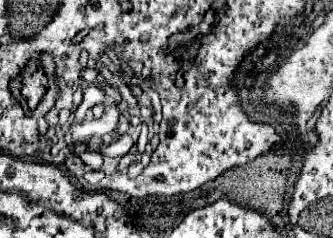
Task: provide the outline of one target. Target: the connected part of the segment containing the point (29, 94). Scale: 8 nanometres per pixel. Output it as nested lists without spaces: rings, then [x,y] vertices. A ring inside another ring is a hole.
[[[36,69],[34,73],[26,73],[20,79],[20,93],[28,103],[28,109],[36,109],[38,103],[42,101],[42,97],[48,91],[48,79],[42,73],[42,69]]]

